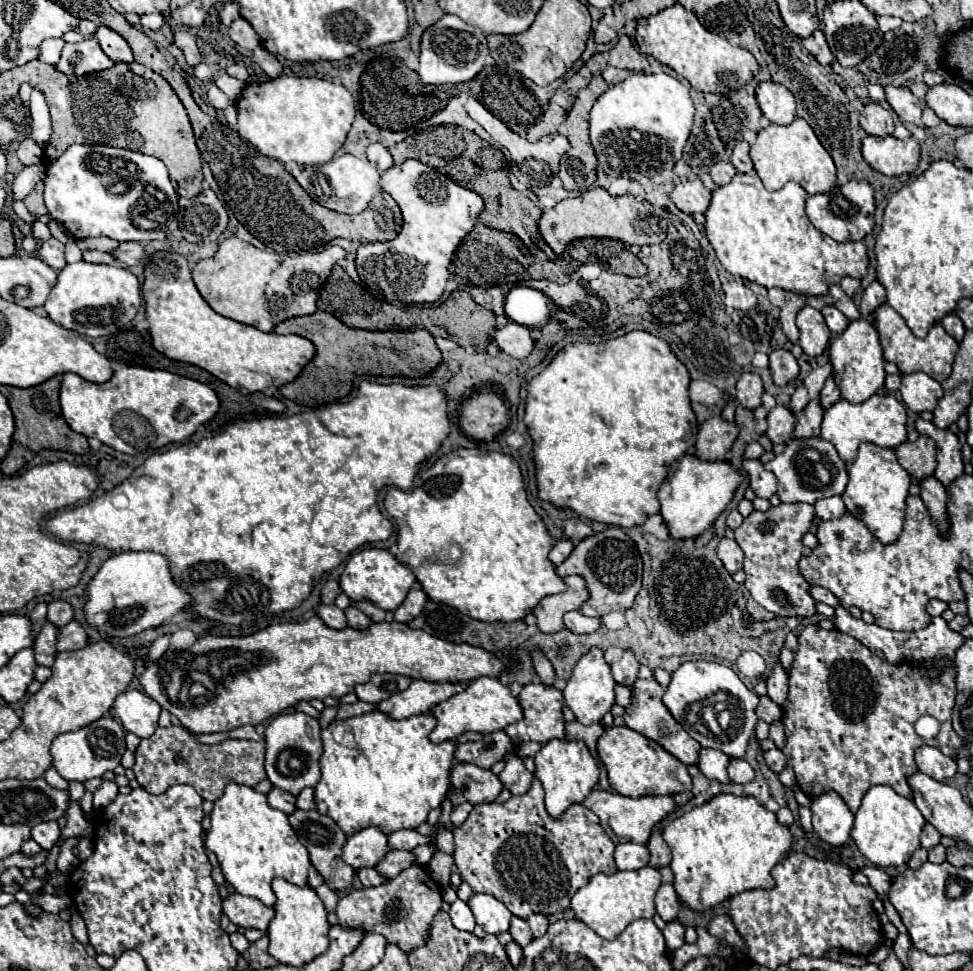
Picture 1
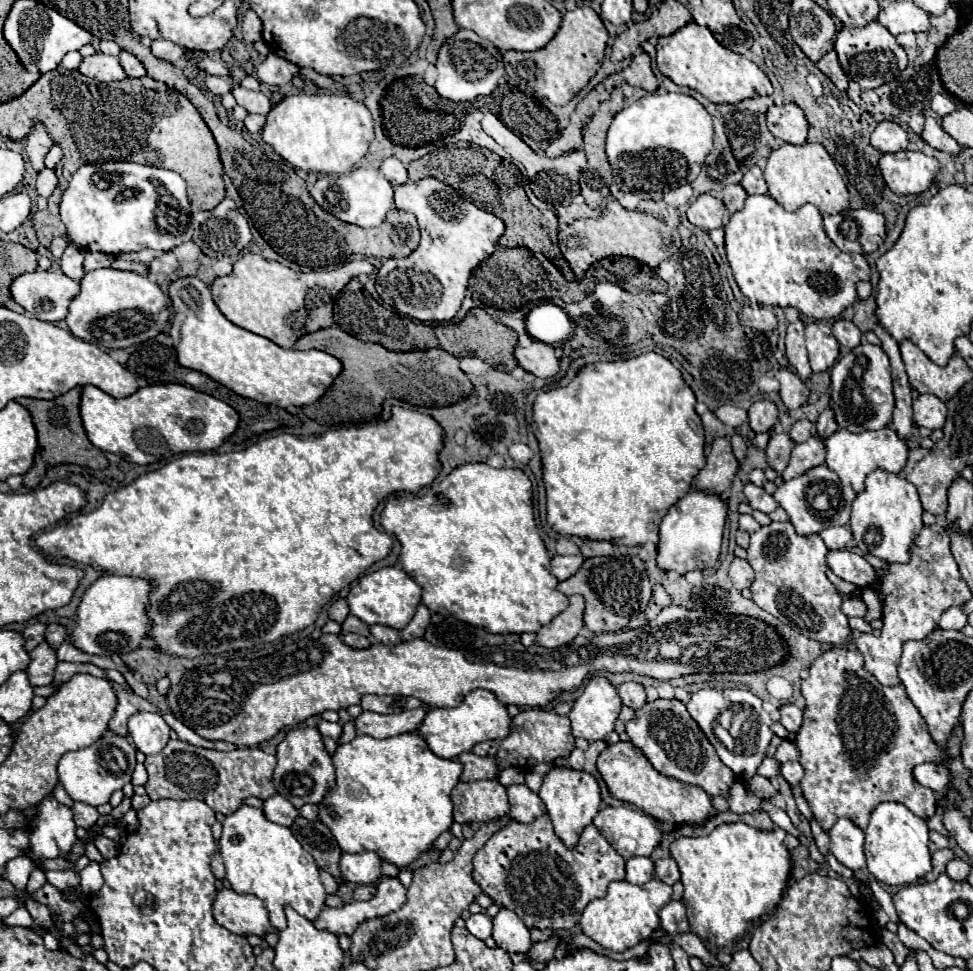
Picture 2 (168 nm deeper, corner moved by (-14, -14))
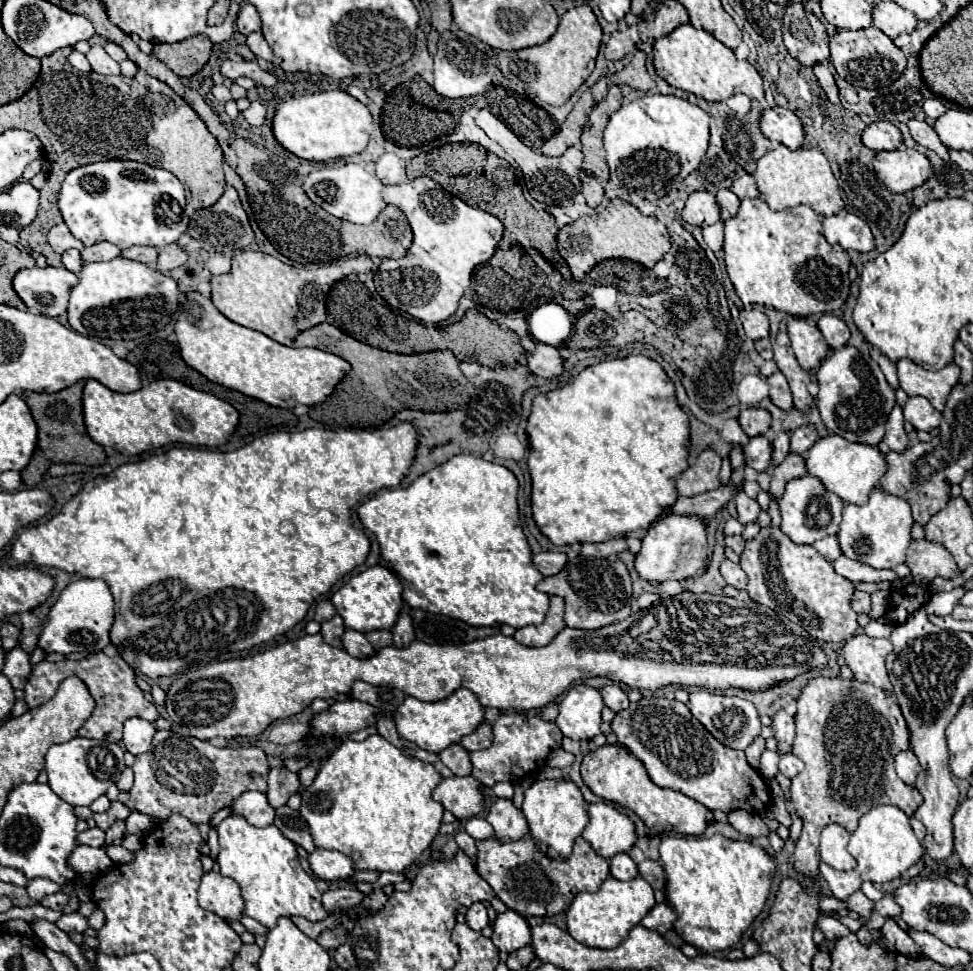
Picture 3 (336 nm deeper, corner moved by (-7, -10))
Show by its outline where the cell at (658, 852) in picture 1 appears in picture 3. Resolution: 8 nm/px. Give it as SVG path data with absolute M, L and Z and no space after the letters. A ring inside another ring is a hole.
M643 860L639 864L639 876L645 878L653 886L653 890L663 890L665 888L665 870L655 860Z

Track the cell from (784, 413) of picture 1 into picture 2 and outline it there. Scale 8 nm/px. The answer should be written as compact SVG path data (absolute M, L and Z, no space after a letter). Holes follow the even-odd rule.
M772 434L770 436L770 442L766 446L766 460L768 460L768 466L774 468L778 474L786 468L788 460L790 460L790 450L792 450L794 442L790 440L788 434Z

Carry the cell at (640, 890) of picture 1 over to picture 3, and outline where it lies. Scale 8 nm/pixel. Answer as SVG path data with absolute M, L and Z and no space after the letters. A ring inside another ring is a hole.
M609 876L597 892L593 894L581 892L575 896L573 904L567 910L567 930L577 942L585 946L603 950L617 948L629 936L631 928L635 928L653 906L655 906L653 888L641 876L627 882Z

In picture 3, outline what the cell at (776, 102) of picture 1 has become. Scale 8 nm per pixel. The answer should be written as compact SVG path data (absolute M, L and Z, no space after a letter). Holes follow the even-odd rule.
M769 108L761 116L761 132L765 138L797 150L803 144L801 120L789 108Z

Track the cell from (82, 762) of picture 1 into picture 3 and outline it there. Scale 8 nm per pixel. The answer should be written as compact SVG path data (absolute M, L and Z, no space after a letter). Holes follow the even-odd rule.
M73 738L63 744L55 744L45 754L45 770L49 776L51 790L71 806L91 806L101 794L115 784L125 768L123 748L117 742L91 740L91 738Z

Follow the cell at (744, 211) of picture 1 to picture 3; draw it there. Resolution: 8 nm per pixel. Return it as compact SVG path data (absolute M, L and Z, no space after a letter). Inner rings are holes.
M741 200L741 208L737 216L725 220L725 266L727 274L735 286L737 296L743 300L743 304L761 304L761 306L773 306L775 310L787 312L791 316L813 316L819 312L833 312L843 306L847 294L849 294L849 266L851 256L831 246L821 230L819 216L809 206L795 206L783 212L773 212L765 200Z

